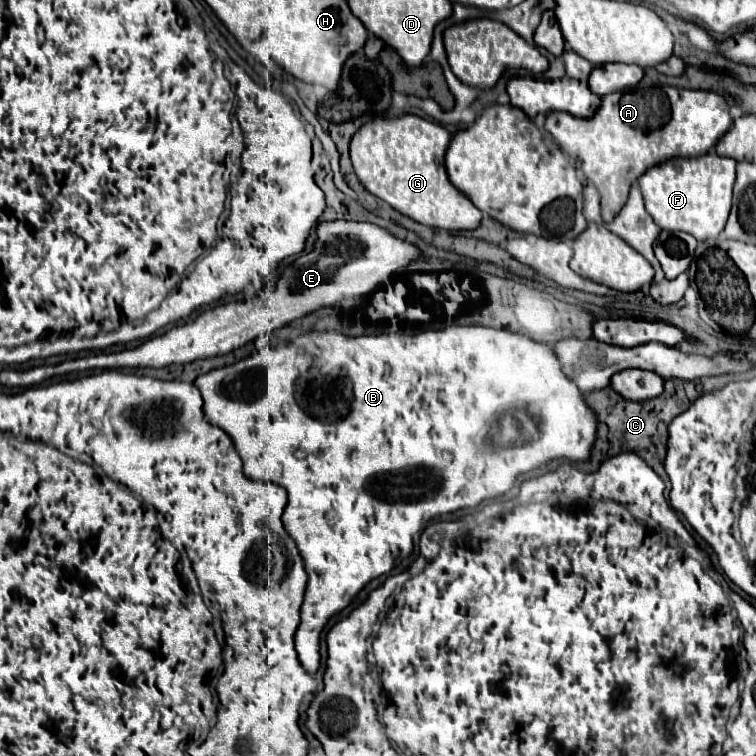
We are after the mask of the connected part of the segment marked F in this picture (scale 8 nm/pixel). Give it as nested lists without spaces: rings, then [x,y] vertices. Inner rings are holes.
[[[711,150],[697,158],[673,158],[649,168],[639,178],[647,212],[659,228],[681,230],[697,240],[717,238],[723,232],[731,210],[735,164],[735,160],[721,158]]]

